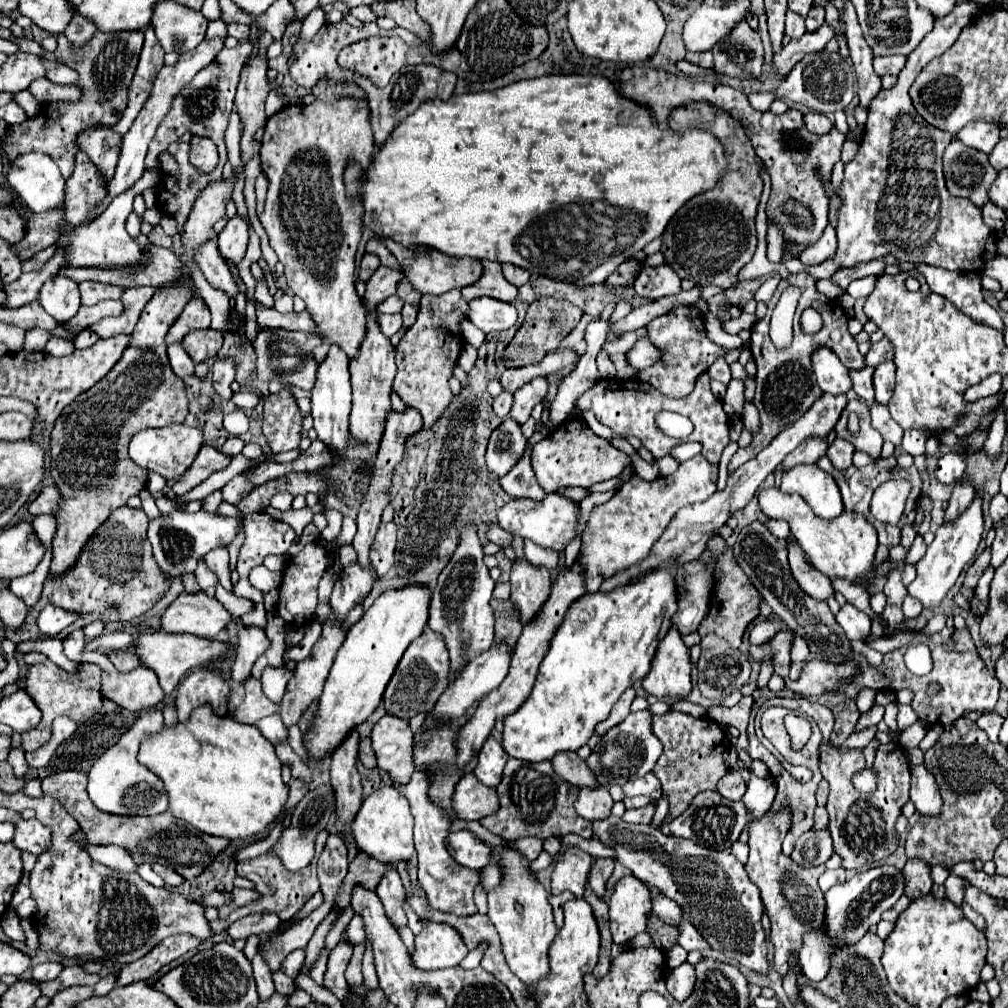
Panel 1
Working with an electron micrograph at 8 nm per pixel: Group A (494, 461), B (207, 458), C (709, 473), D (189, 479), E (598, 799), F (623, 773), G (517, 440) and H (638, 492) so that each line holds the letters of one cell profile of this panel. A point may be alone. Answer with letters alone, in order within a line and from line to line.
A G
B D
C H
E
F

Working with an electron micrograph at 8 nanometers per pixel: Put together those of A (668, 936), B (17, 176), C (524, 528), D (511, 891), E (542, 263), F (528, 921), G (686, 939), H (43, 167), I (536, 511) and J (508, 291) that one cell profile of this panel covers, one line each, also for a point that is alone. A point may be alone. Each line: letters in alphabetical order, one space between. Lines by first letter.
A
B H
C I
D F
E
G
J

